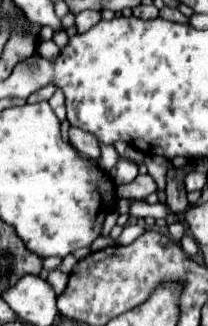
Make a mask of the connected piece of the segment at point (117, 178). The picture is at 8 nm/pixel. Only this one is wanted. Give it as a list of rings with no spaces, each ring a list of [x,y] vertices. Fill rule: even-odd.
[[[120,160],[112,170],[110,170],[110,178],[116,186],[120,184],[126,184],[126,182],[132,182],[134,178],[138,176],[138,166],[134,162],[128,162],[128,160]]]

